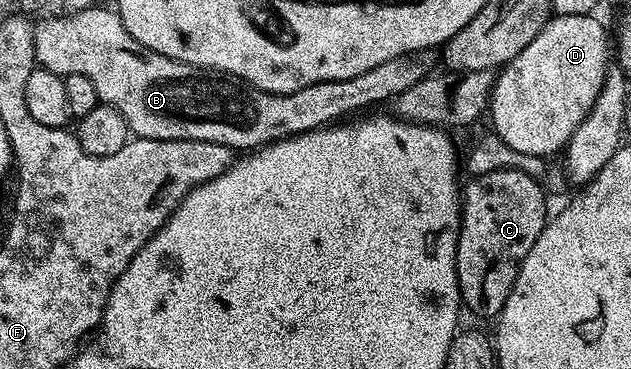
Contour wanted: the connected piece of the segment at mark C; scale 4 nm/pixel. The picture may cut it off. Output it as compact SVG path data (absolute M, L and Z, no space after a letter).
M502 168L501 170L493 170L492 172L486 172L485 174L474 177L470 182L472 184L469 185L468 188L466 185L461 192L459 237L457 238L457 258L455 259L459 295L462 303L465 305L466 311L468 308L475 316L491 316L491 318L495 318L498 317L500 310L505 306L505 298L509 298L509 290L513 290L513 282L517 282L517 274L525 262L525 254L529 254L529 250L533 250L533 242L537 242L541 230L547 224L549 219L547 200L543 197L543 188L539 185L540 181L536 179L536 177L525 174L521 168Z

